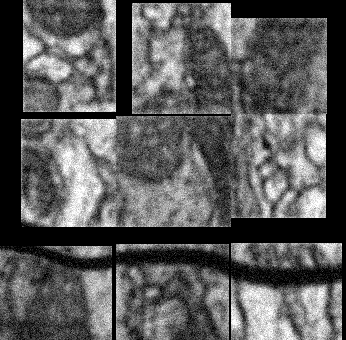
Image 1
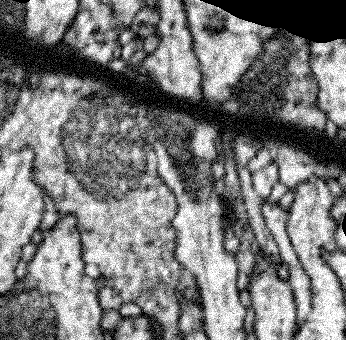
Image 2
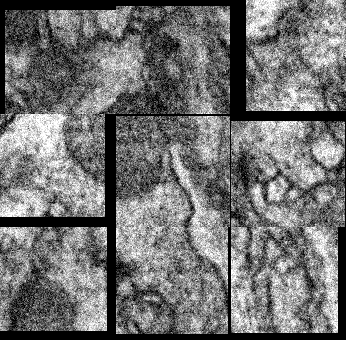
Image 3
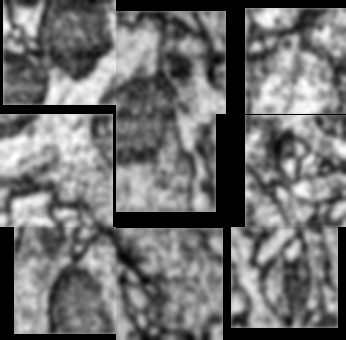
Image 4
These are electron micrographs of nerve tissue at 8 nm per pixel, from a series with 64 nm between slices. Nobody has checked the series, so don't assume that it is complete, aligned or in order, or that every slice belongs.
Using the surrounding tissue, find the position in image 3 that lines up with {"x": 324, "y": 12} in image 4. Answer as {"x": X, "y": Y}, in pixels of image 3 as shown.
{"x": 308, "y": 19}

